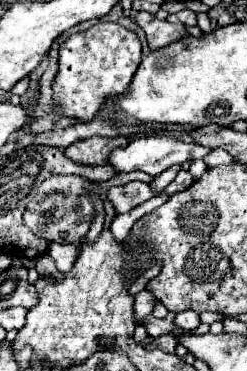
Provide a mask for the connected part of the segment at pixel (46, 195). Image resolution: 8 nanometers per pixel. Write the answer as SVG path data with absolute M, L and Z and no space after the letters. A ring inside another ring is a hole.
M53 175L41 183L35 197L29 201L23 213L25 225L49 243L75 243L81 241L93 221L93 203L89 199L89 187L79 175Z

